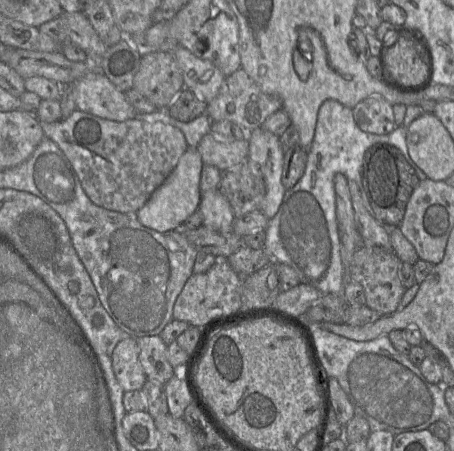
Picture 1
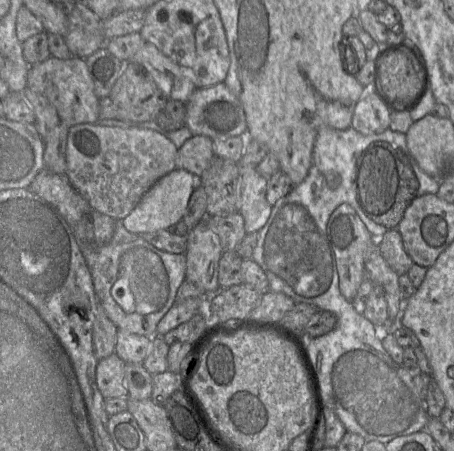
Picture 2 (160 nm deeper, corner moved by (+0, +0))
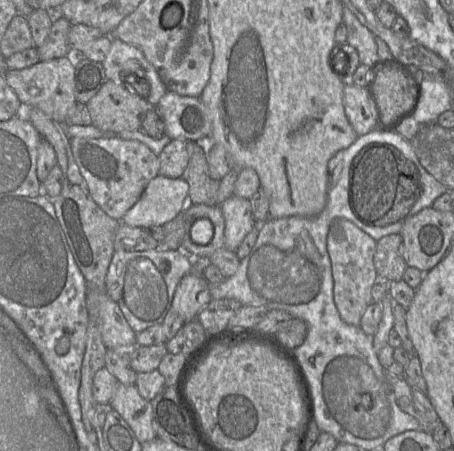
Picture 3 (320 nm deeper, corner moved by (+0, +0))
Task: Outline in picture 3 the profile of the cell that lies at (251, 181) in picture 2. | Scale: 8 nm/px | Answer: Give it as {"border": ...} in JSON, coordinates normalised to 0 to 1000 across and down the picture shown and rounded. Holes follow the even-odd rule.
{"border":[[[511,432],[487,455],[493,488],[493,550],[520,557],[542,521],[568,497],[557,483],[548,441]]]}

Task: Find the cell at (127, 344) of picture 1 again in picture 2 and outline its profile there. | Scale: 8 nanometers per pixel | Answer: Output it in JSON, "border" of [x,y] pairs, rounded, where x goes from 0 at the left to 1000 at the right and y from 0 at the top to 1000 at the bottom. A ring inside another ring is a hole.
{"border":[[[256,783],[218,800],[211,820],[216,863],[231,885],[282,880],[282,863],[273,851],[275,809]]]}

